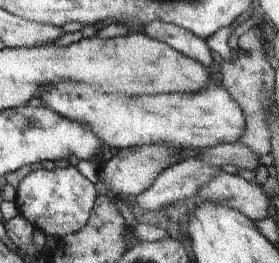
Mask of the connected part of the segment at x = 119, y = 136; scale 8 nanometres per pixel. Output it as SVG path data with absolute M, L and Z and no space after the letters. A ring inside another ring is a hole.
M211 76L203 91L155 95L121 95L105 93L81 81L61 81L41 85L39 99L43 107L57 115L85 125L109 151L127 147L143 147L155 143L173 145L177 149L208 149L217 145L236 144L245 131L245 115L219 83L219 76Z

